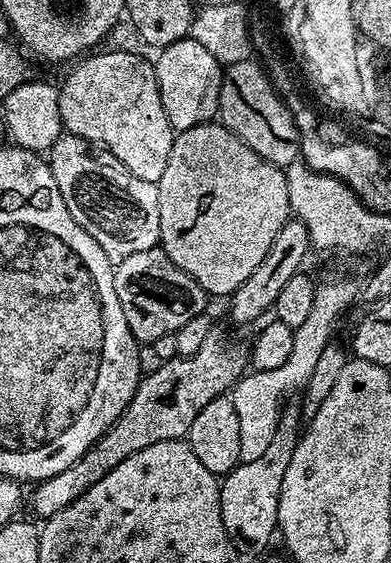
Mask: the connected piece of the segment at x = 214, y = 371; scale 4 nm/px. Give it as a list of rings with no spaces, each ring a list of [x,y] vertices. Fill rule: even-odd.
[[[215,328],[211,336],[203,340],[195,356],[178,356],[155,365],[157,367],[150,374],[148,371],[142,377],[135,396],[131,396],[127,408],[121,413],[119,420],[115,420],[113,427],[94,446],[87,448],[87,452],[83,452],[83,456],[79,456],[79,460],[75,460],[71,468],[63,468],[59,476],[51,476],[36,483],[34,490],[37,491],[30,502],[28,499],[27,506],[38,514],[38,519],[48,520],[79,500],[79,496],[83,496],[83,492],[87,492],[91,484],[99,484],[99,480],[103,480],[103,476],[107,476],[111,468],[123,464],[127,456],[143,452],[143,448],[151,448],[151,444],[184,439],[195,416],[199,416],[199,412],[203,412],[203,408],[207,408],[211,400],[232,391],[237,379],[246,373],[250,362],[251,350],[246,343],[244,346],[243,343],[228,338],[221,328]]]

